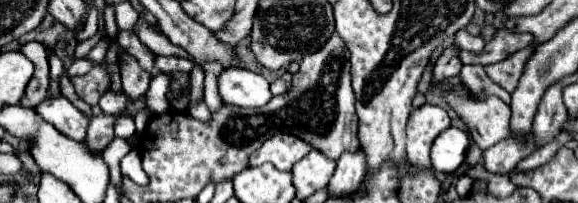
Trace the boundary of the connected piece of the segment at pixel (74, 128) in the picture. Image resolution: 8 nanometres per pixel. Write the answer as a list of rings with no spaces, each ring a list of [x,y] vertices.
[[[64,96],[60,98],[46,98],[36,112],[50,124],[54,124],[62,134],[66,134],[72,140],[84,142],[88,128],[88,118],[76,110]]]

